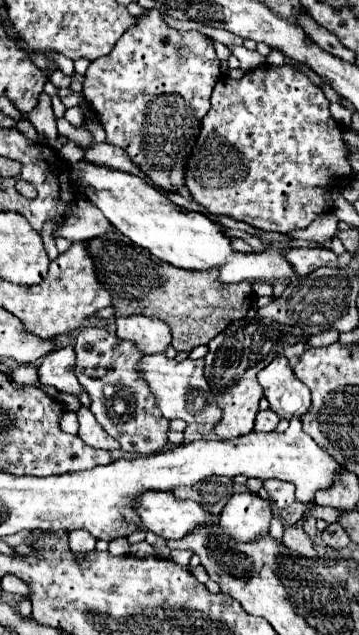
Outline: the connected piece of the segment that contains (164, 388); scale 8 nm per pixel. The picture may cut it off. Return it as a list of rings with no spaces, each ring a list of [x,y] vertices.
[[[144,355],[138,361],[138,375],[148,383],[152,395],[158,397],[158,409],[166,419],[182,419],[186,423],[210,423],[220,419],[220,409],[214,405],[210,387],[204,377],[204,359],[174,361],[166,355]]]

